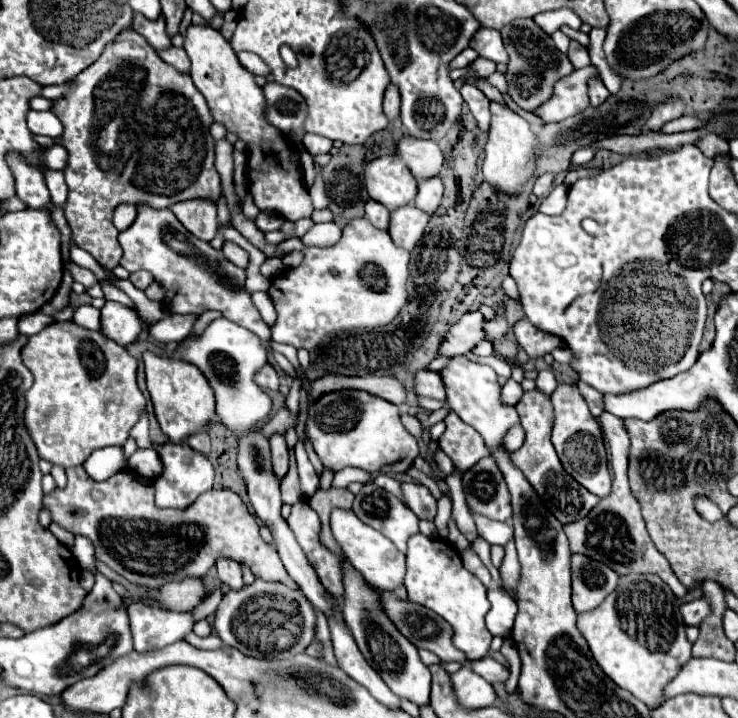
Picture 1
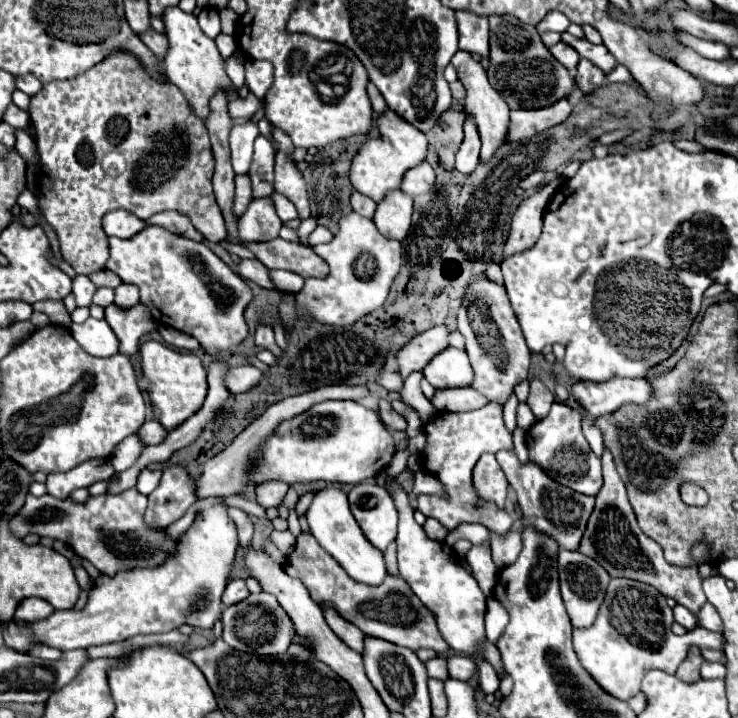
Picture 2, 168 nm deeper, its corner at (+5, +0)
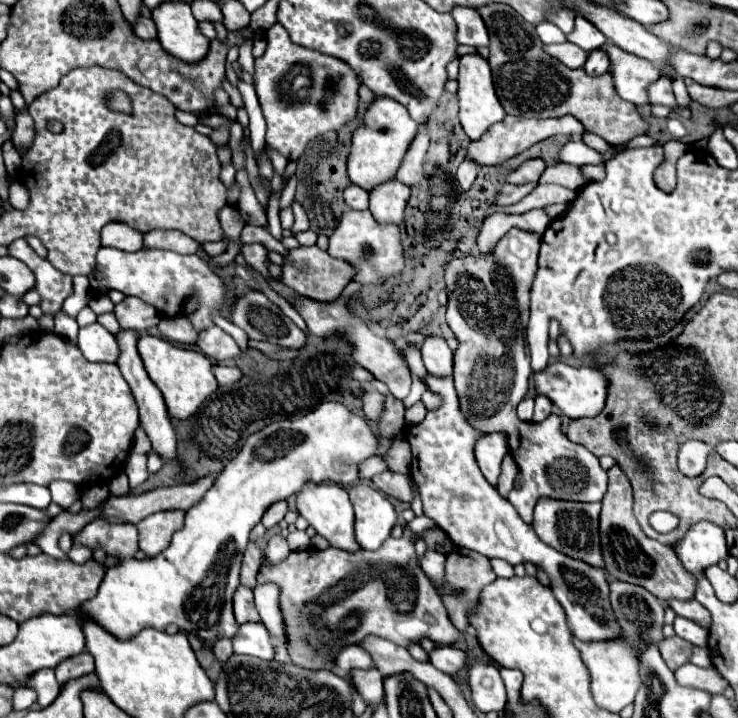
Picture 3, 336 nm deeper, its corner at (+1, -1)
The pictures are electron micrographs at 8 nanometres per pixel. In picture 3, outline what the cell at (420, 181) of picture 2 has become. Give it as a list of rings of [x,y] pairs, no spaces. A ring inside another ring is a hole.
[[[422,123],[418,127],[418,133],[416,133],[410,149],[404,155],[404,161],[402,161],[400,169],[398,169],[398,175],[396,175],[398,181],[402,181],[406,185],[416,185],[424,179],[422,161],[424,161],[424,155],[428,151],[428,143],[430,143],[428,129],[426,129],[426,123]]]

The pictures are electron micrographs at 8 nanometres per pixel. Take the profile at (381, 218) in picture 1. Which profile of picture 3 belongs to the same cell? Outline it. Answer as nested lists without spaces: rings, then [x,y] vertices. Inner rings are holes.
[[[348,185],[344,189],[344,201],[352,209],[368,209],[368,191],[356,185]]]

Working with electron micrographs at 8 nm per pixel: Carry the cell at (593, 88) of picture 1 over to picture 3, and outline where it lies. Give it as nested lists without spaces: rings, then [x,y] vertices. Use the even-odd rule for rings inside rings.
[[[596,49],[588,55],[586,59],[586,65],[584,65],[584,71],[588,75],[600,75],[600,73],[606,73],[610,69],[610,57],[606,51],[602,49]]]

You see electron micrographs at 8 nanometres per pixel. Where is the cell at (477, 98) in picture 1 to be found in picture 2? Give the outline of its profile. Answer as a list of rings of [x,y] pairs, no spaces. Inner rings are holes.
[[[472,116],[464,122],[464,142],[456,154],[456,170],[462,174],[470,174],[478,166],[478,154],[480,154],[480,134],[476,128],[476,122]]]

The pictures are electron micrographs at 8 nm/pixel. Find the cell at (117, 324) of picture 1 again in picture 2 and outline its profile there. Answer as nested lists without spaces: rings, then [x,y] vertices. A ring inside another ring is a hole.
[[[88,318],[84,324],[70,324],[72,336],[80,342],[82,348],[88,350],[92,356],[114,356],[118,354],[120,340],[112,332],[110,324],[106,320]]]

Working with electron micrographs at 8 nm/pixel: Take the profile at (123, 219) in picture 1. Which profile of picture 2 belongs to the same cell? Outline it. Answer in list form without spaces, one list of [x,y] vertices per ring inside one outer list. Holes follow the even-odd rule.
[[[126,210],[108,212],[104,216],[102,224],[104,224],[104,232],[108,236],[118,236],[118,238],[132,238],[136,232],[140,232],[140,228],[146,226],[144,220],[140,220],[138,216],[134,216],[132,212],[126,212]]]

